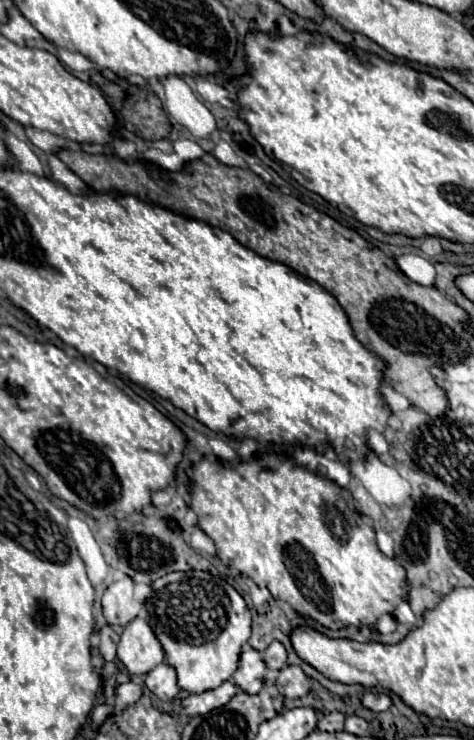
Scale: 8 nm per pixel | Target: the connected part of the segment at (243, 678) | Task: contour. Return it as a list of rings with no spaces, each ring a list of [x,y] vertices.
[[[246,649],[240,653],[238,669],[232,675],[232,681],[246,693],[258,693],[264,683],[264,671],[266,665],[262,661],[262,655],[256,649]]]

